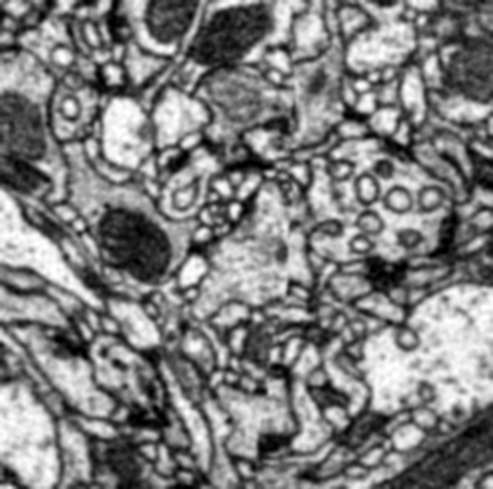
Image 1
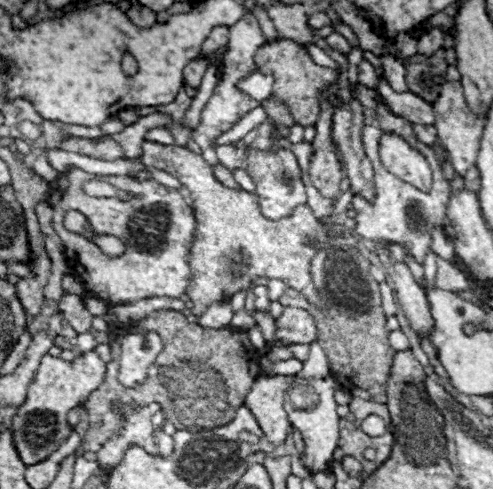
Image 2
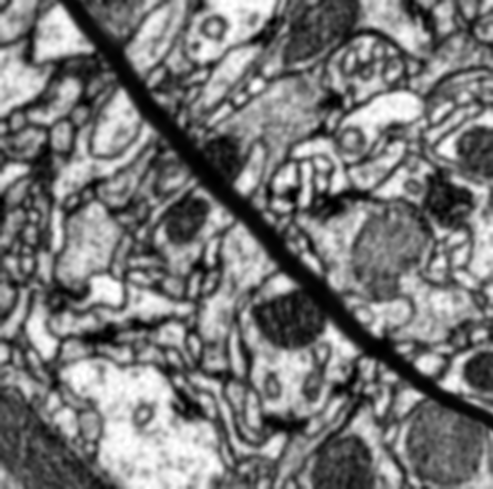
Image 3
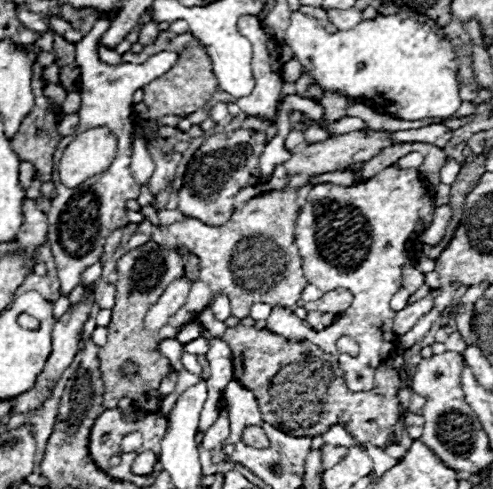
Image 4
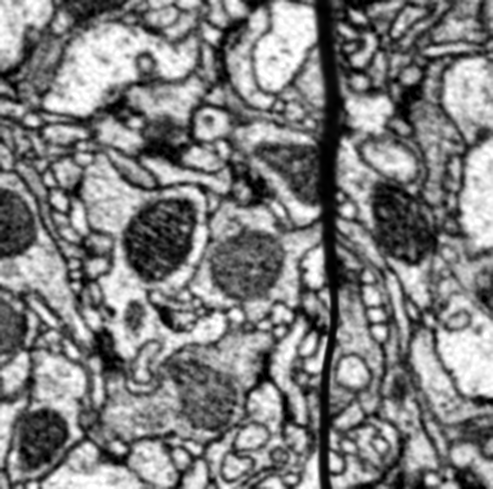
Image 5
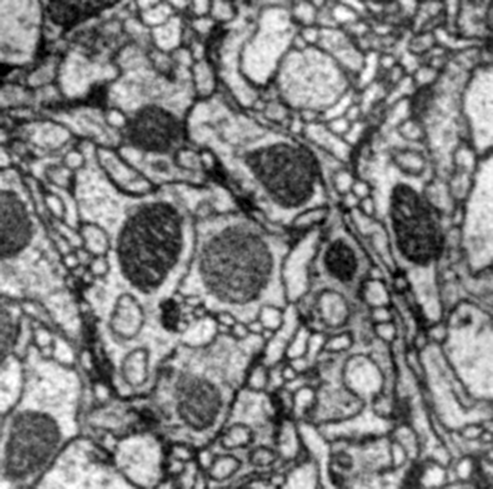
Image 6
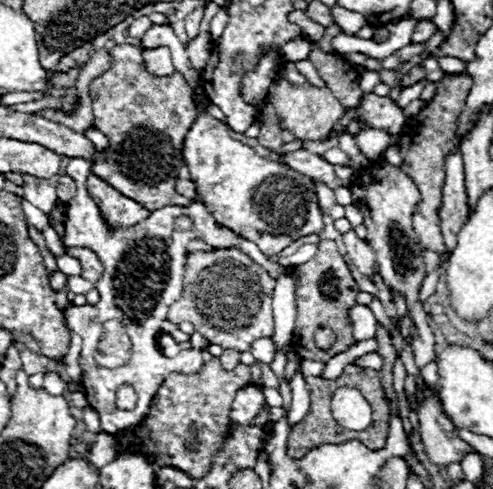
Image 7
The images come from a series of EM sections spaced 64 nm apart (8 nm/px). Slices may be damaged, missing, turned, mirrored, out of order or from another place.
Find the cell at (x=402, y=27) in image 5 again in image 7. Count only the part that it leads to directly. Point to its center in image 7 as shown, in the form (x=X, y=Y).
(x=425, y=30)

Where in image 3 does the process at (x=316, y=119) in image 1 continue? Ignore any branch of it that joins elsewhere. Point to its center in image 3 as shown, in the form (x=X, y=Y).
(x=380, y=248)

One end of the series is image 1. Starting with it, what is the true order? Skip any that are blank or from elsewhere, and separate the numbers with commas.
1, 2, 3, 4, 5, 6, 7

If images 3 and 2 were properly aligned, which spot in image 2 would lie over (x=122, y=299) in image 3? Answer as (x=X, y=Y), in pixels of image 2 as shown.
(x=242, y=92)

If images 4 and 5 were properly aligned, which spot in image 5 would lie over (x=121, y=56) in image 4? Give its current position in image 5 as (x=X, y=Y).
(x=347, y=56)

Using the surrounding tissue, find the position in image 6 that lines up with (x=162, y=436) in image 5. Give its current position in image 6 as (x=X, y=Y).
(x=150, y=436)

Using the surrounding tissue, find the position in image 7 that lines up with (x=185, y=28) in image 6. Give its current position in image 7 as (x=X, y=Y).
(x=179, y=55)

